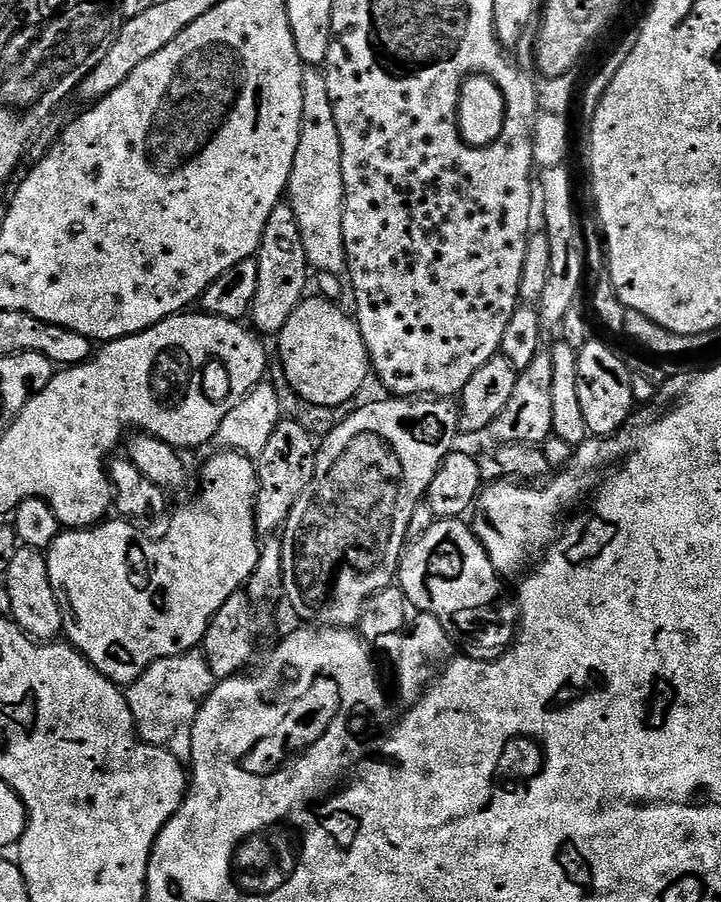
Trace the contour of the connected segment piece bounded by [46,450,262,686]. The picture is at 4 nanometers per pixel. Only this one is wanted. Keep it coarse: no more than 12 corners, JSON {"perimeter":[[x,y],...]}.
{"perimeter":[[220,450],[168,533],[46,550],[63,635],[130,685],[199,649],[258,566],[253,457]]}

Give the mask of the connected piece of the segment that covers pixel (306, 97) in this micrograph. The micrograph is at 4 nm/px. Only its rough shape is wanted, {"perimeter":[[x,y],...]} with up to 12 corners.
{"perimeter":[[305,67],[288,179],[309,265],[344,274],[342,142],[323,71]]}

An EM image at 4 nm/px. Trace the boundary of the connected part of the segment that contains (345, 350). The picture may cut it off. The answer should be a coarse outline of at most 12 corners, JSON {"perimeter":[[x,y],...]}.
{"perimeter":[[312,295],[278,360],[302,399],[352,402],[370,373],[360,325]]}

